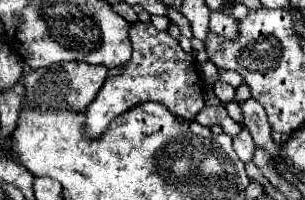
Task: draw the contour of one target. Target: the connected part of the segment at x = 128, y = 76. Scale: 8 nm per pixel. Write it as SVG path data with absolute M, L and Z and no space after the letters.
M134 22L130 28L130 40L134 48L130 62L108 70L100 94L84 110L84 134L90 140L98 140L114 118L144 102L158 102L166 106L172 114L184 118L194 118L204 108L204 80L198 74L196 60L190 52L182 50L180 44L170 38L168 32L156 30L150 22Z

